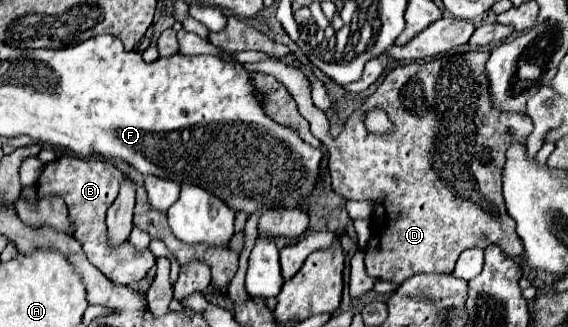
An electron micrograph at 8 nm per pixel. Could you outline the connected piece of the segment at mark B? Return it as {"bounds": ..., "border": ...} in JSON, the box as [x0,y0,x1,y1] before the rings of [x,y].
{"bounds":[38,157,154,285],"border":[[[62,157],[48,165],[44,165],[42,175],[38,179],[38,193],[40,195],[60,195],[68,203],[70,219],[76,227],[74,237],[80,241],[88,261],[98,267],[112,283],[130,285],[134,281],[144,279],[146,271],[154,265],[152,253],[134,253],[134,249],[126,243],[120,249],[112,249],[106,241],[106,211],[114,203],[120,191],[120,183],[128,177],[116,169],[114,163],[98,157]]]}

